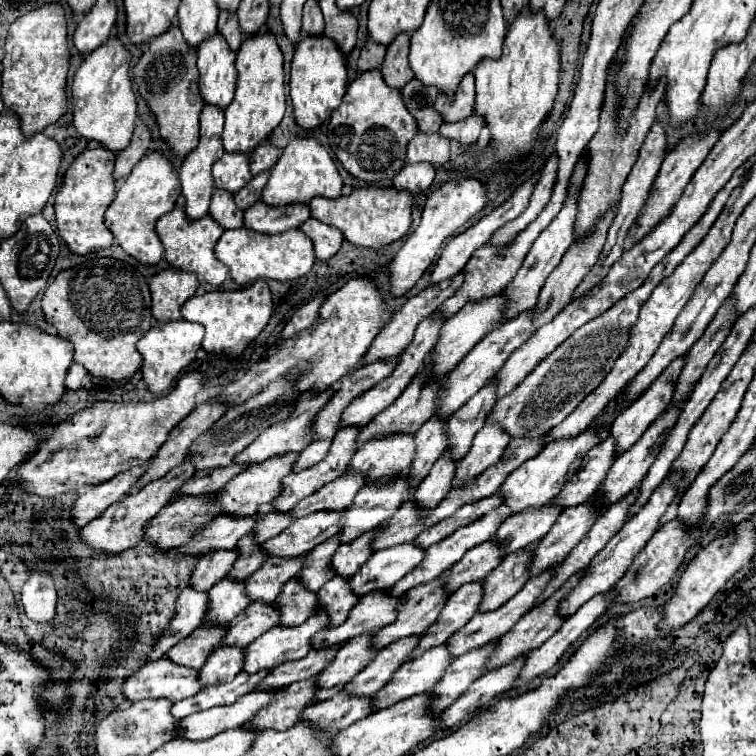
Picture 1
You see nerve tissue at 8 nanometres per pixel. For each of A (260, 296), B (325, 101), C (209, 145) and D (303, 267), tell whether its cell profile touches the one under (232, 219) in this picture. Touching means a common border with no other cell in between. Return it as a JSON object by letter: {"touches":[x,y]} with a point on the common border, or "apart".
{"A":"apart","B":"apart","C":{"touches":[209,201]},"D":{"touches":[233,229]}}

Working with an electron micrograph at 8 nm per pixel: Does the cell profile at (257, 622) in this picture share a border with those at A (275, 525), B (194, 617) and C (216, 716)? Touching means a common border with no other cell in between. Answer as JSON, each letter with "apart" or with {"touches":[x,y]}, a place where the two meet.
{"A":"apart","B":"apart","C":"apart"}

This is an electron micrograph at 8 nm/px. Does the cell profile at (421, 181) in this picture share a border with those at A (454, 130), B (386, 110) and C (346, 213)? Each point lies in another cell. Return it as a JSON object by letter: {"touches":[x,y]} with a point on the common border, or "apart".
{"A":"apart","B":{"touches":[399,171]},"C":{"touches":[404,190]}}

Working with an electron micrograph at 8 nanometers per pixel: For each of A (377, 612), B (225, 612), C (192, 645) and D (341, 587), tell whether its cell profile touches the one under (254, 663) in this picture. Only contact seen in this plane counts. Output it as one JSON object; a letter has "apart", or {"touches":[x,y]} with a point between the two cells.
{"A":{"touches":[313,635]},"B":"apart","C":"apart","D":{"touches":[326,616]}}

